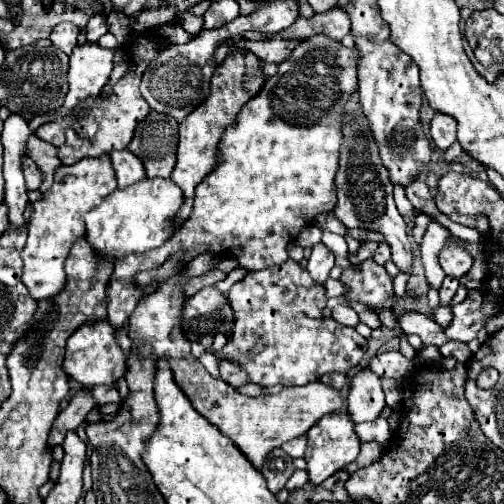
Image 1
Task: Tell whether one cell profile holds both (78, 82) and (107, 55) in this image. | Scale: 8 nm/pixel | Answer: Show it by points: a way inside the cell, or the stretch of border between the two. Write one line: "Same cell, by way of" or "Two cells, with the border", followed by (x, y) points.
Same cell, by way of (88, 62)

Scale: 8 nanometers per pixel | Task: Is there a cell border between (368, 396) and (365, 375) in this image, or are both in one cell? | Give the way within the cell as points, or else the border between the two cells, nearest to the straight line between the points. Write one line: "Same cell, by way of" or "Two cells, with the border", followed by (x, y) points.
Same cell, by way of (362, 386)

